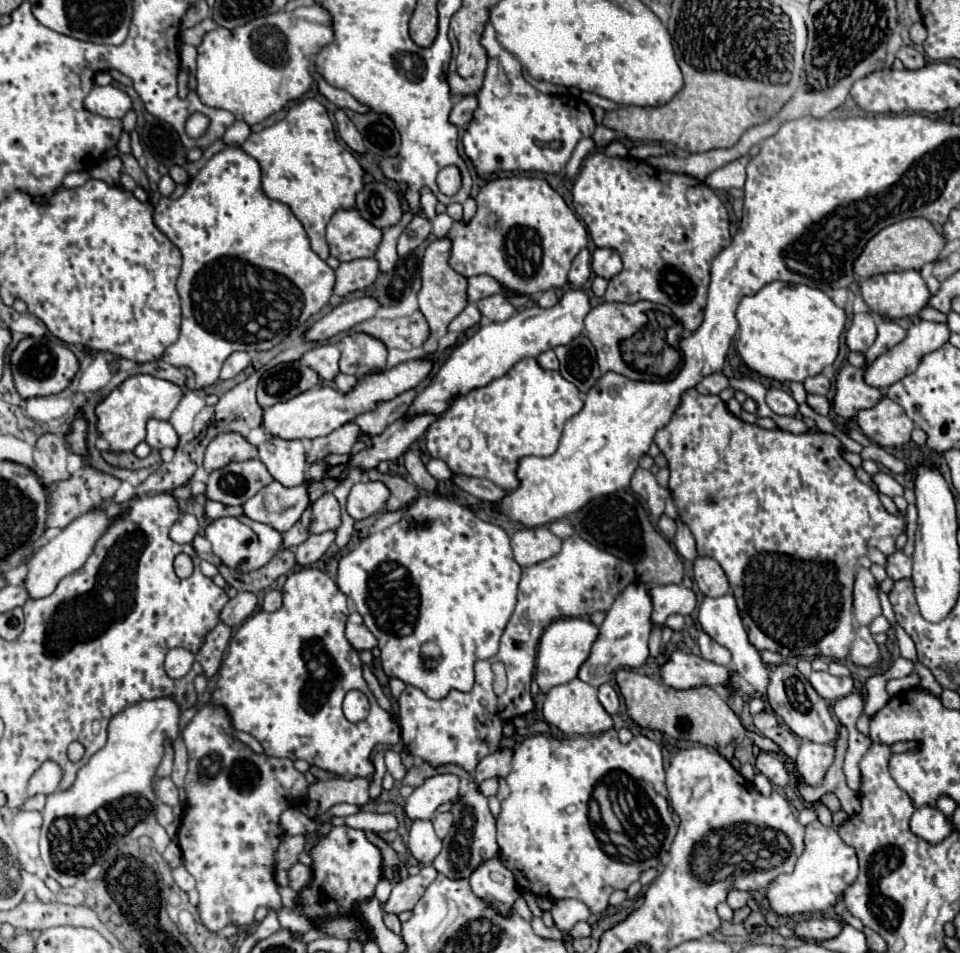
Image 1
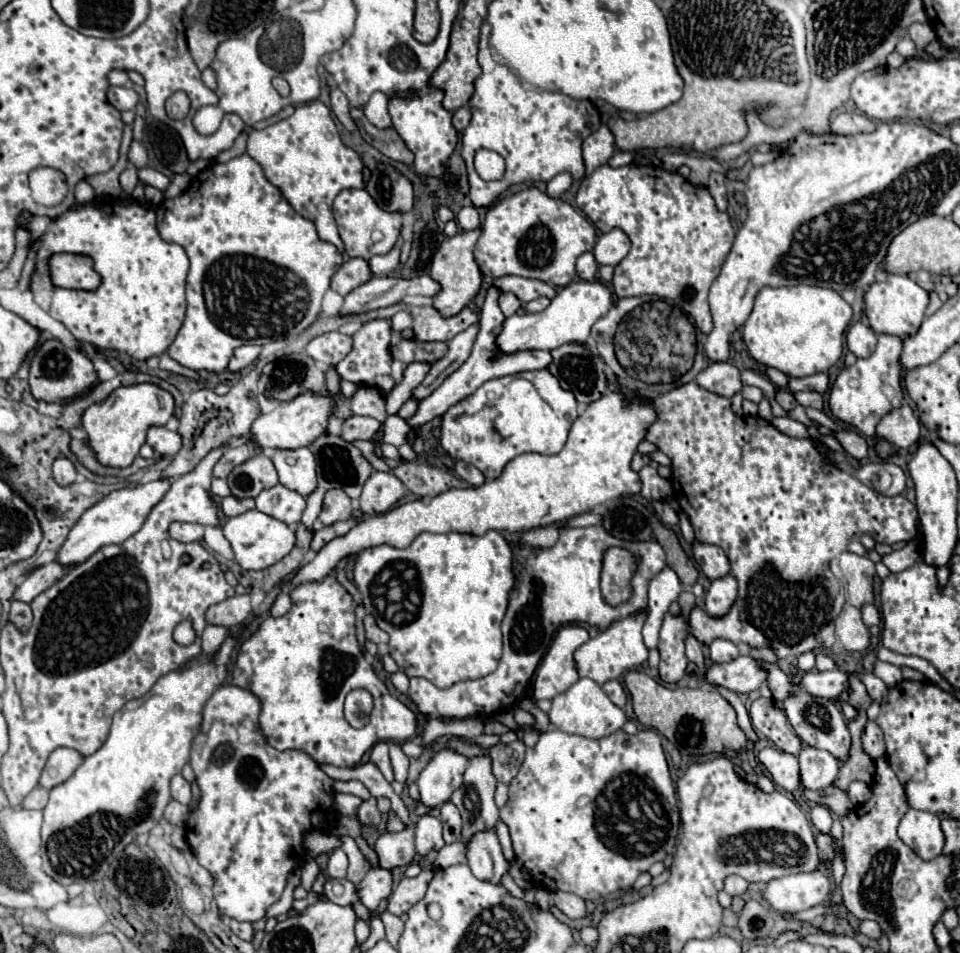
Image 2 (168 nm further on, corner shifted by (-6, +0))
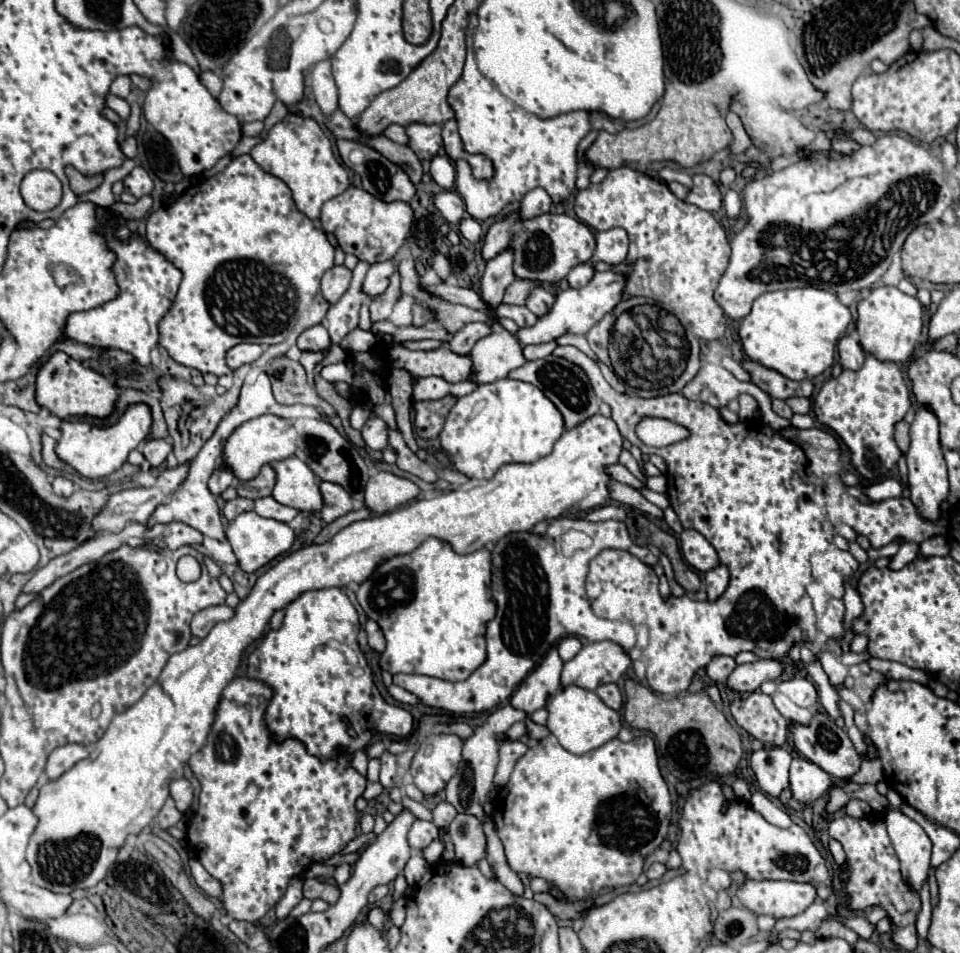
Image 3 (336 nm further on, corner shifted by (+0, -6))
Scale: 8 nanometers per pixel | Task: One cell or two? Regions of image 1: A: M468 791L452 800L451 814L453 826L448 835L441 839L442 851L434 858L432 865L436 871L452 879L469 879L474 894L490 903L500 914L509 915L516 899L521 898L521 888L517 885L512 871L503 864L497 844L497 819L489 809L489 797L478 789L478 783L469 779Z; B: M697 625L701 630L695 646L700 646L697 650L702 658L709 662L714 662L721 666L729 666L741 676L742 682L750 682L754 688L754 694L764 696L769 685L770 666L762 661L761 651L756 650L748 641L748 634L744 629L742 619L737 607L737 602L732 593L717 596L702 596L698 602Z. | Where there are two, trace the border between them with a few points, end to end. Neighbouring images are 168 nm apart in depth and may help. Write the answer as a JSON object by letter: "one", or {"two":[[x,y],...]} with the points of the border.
{"A":{"two":[[498,857],[484,859],[469,874],[469,878]]},"B":{"two":[[701,631],[705,631],[729,652],[731,656],[729,665]]}}

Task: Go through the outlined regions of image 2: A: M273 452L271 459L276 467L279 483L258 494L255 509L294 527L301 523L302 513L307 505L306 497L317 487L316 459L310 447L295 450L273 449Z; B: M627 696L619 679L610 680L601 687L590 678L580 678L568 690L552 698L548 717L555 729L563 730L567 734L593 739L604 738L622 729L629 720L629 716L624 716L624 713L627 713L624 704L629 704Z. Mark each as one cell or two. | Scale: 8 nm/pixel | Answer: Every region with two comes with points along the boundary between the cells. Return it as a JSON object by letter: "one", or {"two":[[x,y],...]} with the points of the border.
{"A":{"two":[[279,483],[294,489],[305,497]]},"B":{"two":[[602,687],[601,689],[604,693],[616,705],[625,710]]}}

